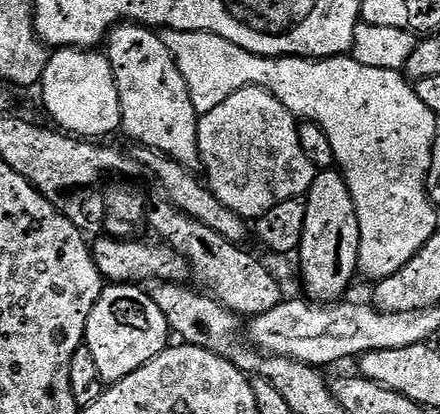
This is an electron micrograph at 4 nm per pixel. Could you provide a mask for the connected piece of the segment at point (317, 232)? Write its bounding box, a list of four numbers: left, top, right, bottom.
[296,168,360,303]

